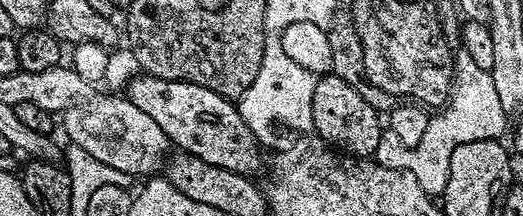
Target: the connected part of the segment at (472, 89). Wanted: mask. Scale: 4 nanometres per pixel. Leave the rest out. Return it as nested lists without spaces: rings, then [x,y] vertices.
[[[463,47],[456,50],[456,71],[454,88],[446,108],[437,115],[429,116],[426,131],[422,134],[422,143],[418,147],[408,149],[400,142],[398,135],[391,131],[380,134],[380,142],[376,148],[374,159],[382,167],[408,169],[414,179],[429,195],[443,194],[446,179],[450,179],[450,155],[454,155],[454,147],[462,147],[460,137],[474,137],[477,141],[495,141],[503,138],[506,114],[498,99],[498,90],[492,85],[489,70],[478,67],[474,59],[470,59],[470,51]]]

